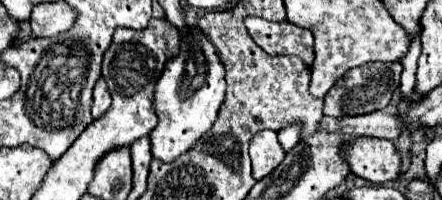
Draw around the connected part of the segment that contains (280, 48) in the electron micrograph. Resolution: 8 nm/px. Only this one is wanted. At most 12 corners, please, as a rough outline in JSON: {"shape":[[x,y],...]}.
{"shape":[[247,16],[247,34],[269,56],[313,62],[313,34]]}

